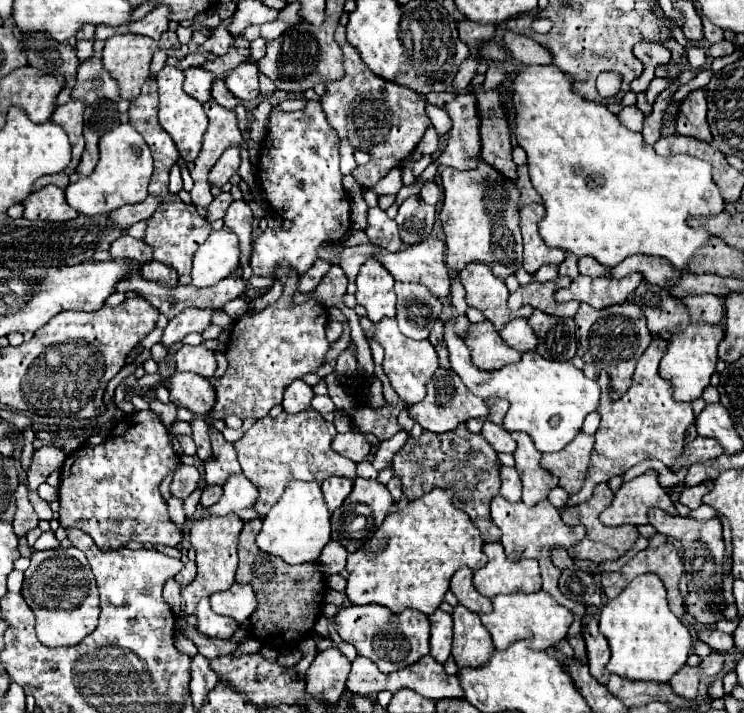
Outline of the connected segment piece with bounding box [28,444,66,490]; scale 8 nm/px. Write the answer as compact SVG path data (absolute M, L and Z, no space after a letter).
M50 444L50 446L42 446L40 450L34 452L34 458L32 458L32 466L28 470L28 488L30 490L38 490L38 486L56 470L62 468L66 460L66 454Z

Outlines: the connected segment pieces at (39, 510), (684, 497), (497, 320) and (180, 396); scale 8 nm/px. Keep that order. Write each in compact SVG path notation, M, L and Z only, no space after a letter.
M30 492L30 502L32 502L32 506L34 506L34 510L40 520L50 521L52 519L53 511L50 503L40 498L38 492Z
M710 480L710 482L702 482L702 484L698 484L698 486L686 486L684 490L682 490L682 494L680 494L680 502L684 504L684 506L688 506L688 508L698 508L700 504L702 504L702 496L704 494L708 494L710 490L712 490L712 486L714 486L714 482Z
M468 264L464 270L460 270L460 280L466 290L466 304L480 310L486 320L494 324L496 330L506 326L514 318L530 318L534 308L522 306L520 310L512 312L506 306L508 300L508 288L504 280L496 278L486 264Z
M176 372L170 378L170 400L196 416L208 414L216 404L216 390L208 378L190 372Z

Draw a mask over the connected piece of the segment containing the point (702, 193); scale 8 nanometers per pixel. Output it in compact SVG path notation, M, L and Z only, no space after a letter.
M522 66L520 72L514 76L512 80L512 102L514 102L514 110L516 110L516 142L520 148L524 148L524 152L528 154L528 170L530 170L530 180L534 190L542 196L542 204L546 208L546 216L538 222L540 228L540 236L542 240L552 246L552 248L562 248L568 250L576 256L592 256L594 260L598 260L604 266L616 266L620 264L624 258L634 256L634 254L648 254L648 256L662 256L666 260L670 260L678 270L684 270L688 260L694 256L694 252L698 248L702 248L708 240L710 234L706 230L694 230L686 224L688 216L694 214L704 214L704 216L712 216L724 210L724 200L722 194L718 192L718 186L712 182L712 168L710 164L706 164L700 158L688 156L688 154L680 154L680 156L658 156L654 152L652 146L648 146L642 140L642 134L628 130L624 124L618 122L618 118L602 104L598 102L590 102L582 96L578 96L574 92L574 80L568 74L562 74L560 68L556 66Z

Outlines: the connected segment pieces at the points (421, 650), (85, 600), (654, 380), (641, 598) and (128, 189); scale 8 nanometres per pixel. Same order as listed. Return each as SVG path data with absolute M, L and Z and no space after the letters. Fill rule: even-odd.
M352 606L352 608L338 608L332 620L340 638L352 644L360 656L370 658L384 674L398 672L418 662L430 650L428 648L430 624L428 618L418 610L406 610L402 612L402 616L394 616L394 612L382 606Z
M54 548L32 554L32 564L24 572L22 596L36 616L36 634L44 646L74 646L82 642L98 626L100 600L92 568L78 548ZM60 604L80 604L80 608L64 610Z
M654 338L650 342L648 350L638 360L634 382L632 382L630 390L620 400L610 398L610 378L606 376L604 370L592 366L592 364L586 364L582 368L584 374L594 378L602 390L600 406L598 406L600 426L594 434L596 444L592 450L584 486L580 492L576 492L568 498L566 506L578 506L578 504L586 502L592 496L592 490L588 490L588 484L608 482L610 478L624 474L628 468L632 468L634 464L638 464L646 458L656 458L656 460L664 462L666 466L672 466L674 460L678 460L678 456L682 454L684 434L686 434L688 426L694 422L694 414L692 414L690 404L678 404L674 398L670 398L670 382L662 380L658 374L658 364L666 352L666 346L668 346L668 342L662 338Z
M654 574L634 578L614 600L608 600L600 612L600 632L608 638L612 658L608 672L630 680L668 682L684 664L692 646L688 628L670 612L666 588Z
M120 124L118 128L106 132L100 138L100 160L94 172L78 182L70 182L66 192L68 204L80 214L108 214L124 204L144 202L148 196L148 182L152 176L152 156L144 138L130 124Z

